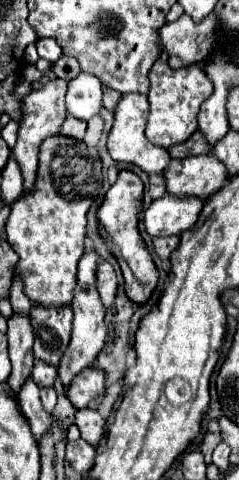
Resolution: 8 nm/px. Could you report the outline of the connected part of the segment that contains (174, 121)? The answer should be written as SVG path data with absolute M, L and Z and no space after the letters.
M161 54L155 60L155 64L149 72L149 78L151 78L151 88L149 88L147 98L151 104L151 112L149 112L149 124L147 124L145 136L155 146L171 148L171 146L187 140L197 130L199 108L201 108L203 100L213 94L213 84L199 64L191 64L191 66L179 68L179 70L171 70L167 66L165 54Z

